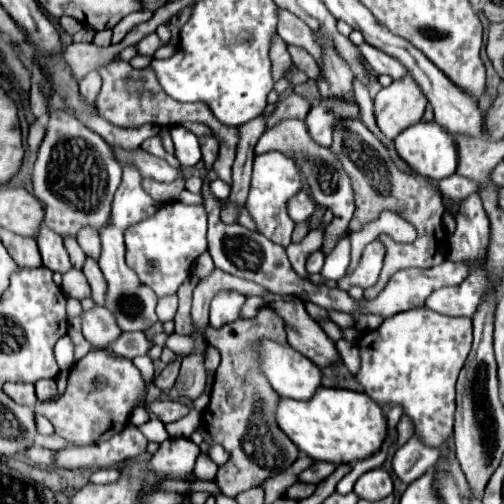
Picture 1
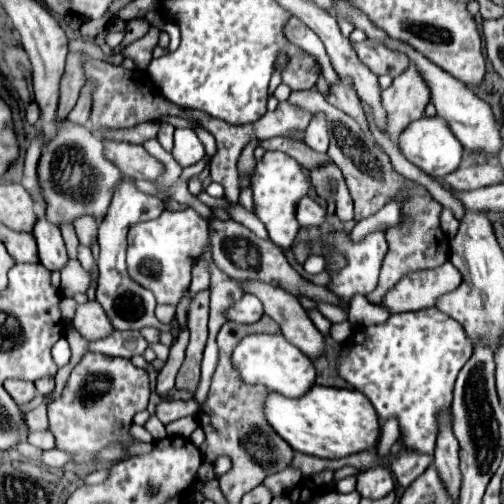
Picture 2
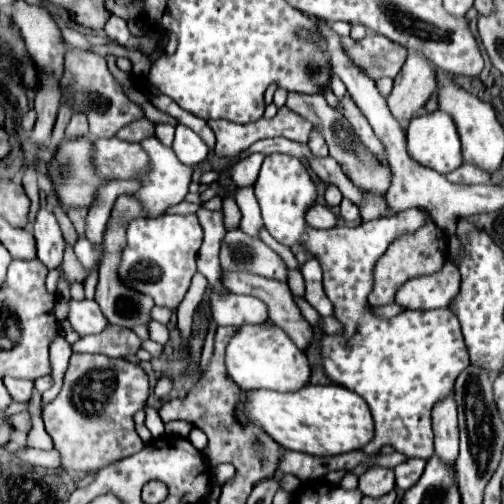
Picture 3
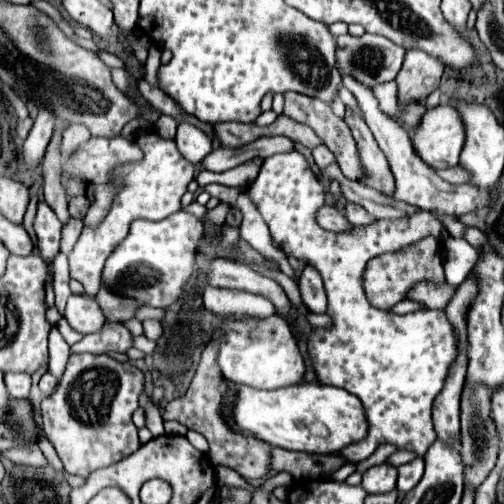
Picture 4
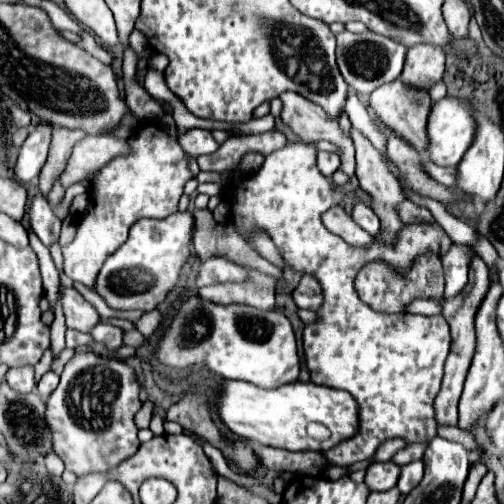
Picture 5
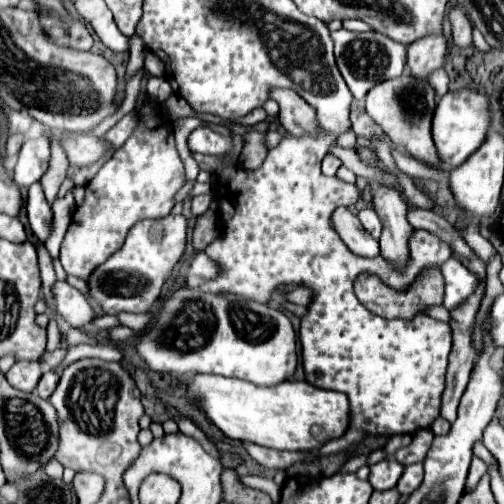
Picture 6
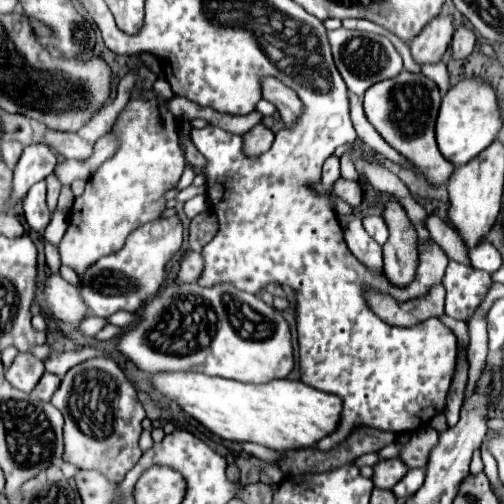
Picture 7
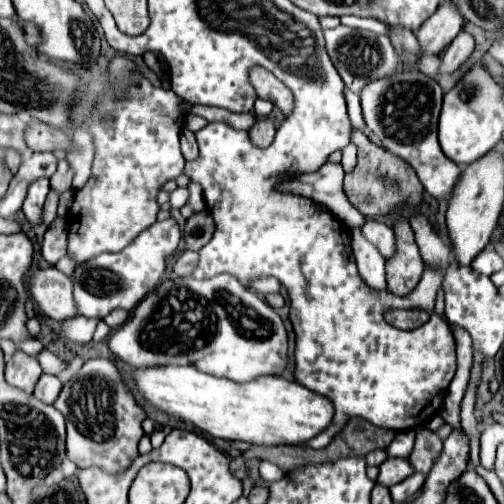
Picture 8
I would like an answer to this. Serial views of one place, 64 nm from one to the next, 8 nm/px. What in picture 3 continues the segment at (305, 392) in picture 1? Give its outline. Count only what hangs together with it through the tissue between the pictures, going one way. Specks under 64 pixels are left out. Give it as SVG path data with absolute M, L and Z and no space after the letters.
M244 324L226 348L226 368L232 380L244 388L266 388L278 392L294 392L308 384L310 364L306 354L278 328L264 324Z

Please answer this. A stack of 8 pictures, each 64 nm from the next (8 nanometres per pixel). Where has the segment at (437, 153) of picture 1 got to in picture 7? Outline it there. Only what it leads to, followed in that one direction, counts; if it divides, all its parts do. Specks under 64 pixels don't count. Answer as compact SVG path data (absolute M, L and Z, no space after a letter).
M462 80L456 86L452 86L446 96L442 98L440 112L436 118L436 140L442 156L454 164L462 166L474 156L478 156L492 140L496 138L500 130L500 110L496 104L496 94L490 84L482 80Z

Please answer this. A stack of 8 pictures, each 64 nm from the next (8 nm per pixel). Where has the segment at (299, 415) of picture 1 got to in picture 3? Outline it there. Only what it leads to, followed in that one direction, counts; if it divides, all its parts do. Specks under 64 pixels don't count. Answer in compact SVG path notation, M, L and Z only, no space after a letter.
M308 384L300 392L256 390L248 398L246 414L254 424L264 428L286 450L298 450L316 456L336 456L364 448L374 436L372 414L362 396L344 386Z

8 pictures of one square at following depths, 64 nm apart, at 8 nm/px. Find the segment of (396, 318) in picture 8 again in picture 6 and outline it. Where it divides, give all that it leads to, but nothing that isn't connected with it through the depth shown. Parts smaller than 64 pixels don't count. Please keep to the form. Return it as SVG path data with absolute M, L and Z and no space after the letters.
M428 268L428 272L420 272L420 280L414 280L406 292L394 290L388 284L384 284L376 274L360 274L356 278L354 284L354 292L358 296L358 300L374 314L384 316L388 320L392 318L414 318L416 314L420 314L420 310L424 306L434 306L434 304L442 304L444 300L444 278L440 268Z

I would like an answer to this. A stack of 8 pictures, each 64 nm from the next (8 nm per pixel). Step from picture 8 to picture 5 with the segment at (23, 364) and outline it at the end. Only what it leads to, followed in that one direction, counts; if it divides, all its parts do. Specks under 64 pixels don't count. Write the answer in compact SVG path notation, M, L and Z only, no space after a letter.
M32 366L12 368L6 372L6 382L14 392L28 394L34 390L34 368Z

